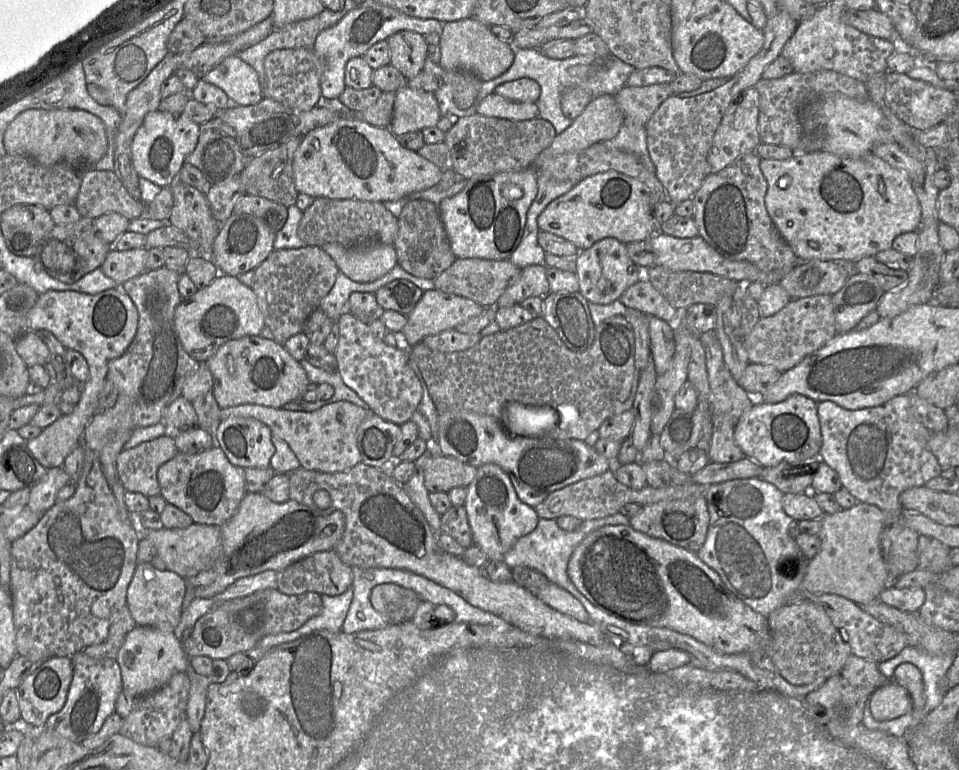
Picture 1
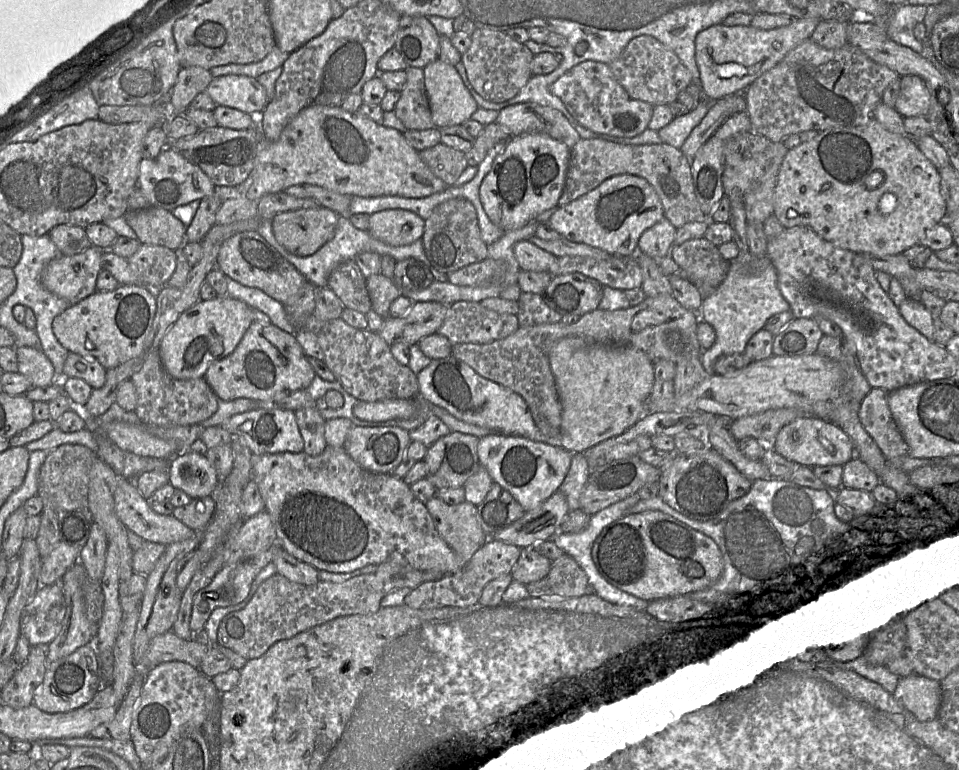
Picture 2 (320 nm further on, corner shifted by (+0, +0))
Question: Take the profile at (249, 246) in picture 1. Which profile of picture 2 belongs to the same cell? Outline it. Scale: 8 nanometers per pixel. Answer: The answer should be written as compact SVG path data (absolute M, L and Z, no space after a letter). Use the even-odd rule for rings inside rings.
M325 207L298 209L275 215L271 225L276 241L285 251L306 257L334 237L339 216Z

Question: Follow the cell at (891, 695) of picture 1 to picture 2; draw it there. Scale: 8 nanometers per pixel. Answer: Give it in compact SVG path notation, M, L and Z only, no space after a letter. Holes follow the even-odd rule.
M914 673L899 679L893 695L919 721L938 718L942 699L941 682Z

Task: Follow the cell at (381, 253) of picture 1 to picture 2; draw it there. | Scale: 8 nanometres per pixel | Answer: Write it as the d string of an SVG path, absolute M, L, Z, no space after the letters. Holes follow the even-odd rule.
M386 209L370 214L368 233L391 246L404 246L421 239L425 219L403 209Z

